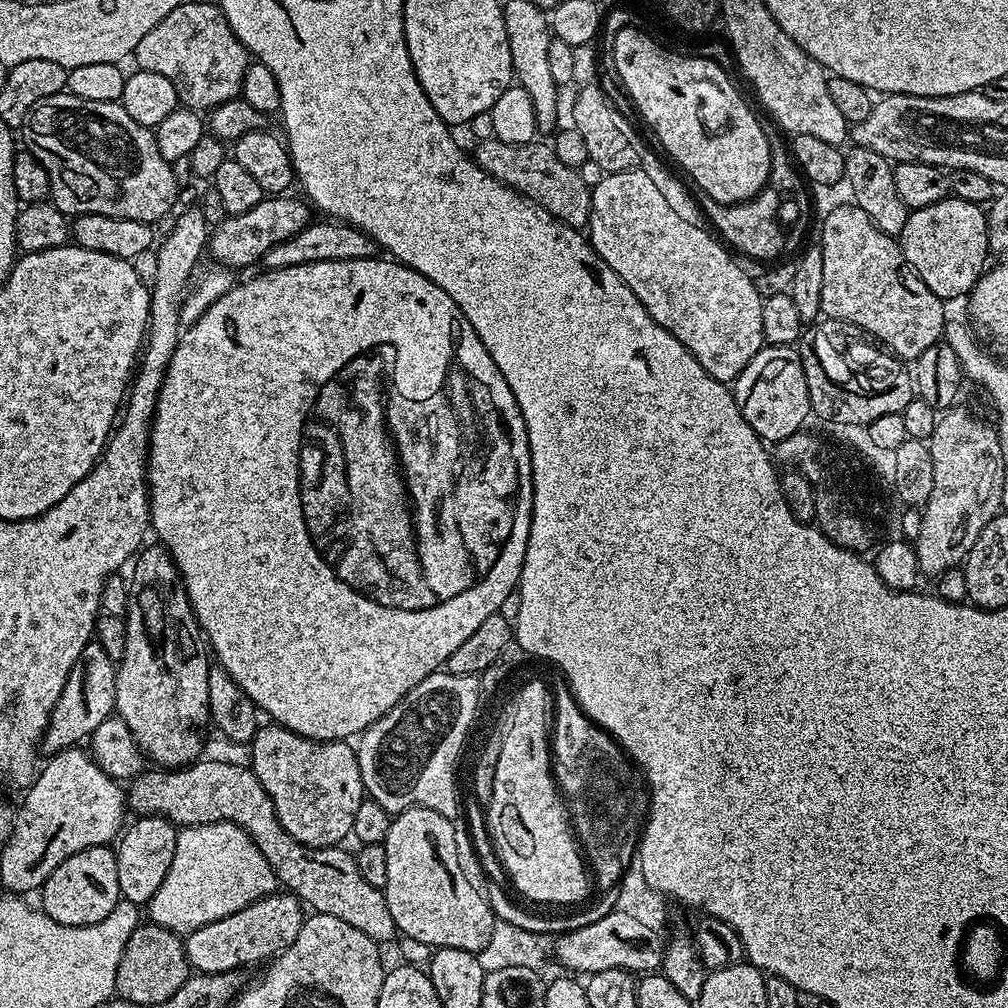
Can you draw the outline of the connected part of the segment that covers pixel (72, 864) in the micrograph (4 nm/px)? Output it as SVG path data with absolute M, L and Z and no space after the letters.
M107 847L88 848L84 852L74 854L68 859L67 864L60 864L50 874L50 878L45 882L42 895L48 905L46 911L50 918L59 920L62 924L73 924L82 926L83 924L97 924L114 910L120 896L118 886L118 870L114 866L114 856Z

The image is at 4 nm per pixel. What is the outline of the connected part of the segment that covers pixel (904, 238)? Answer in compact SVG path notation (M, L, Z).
M945 198L925 208L908 212L904 229L898 233L904 262L917 272L919 283L926 285L935 296L951 302L955 296L967 297L985 271L988 249L987 215L979 203Z

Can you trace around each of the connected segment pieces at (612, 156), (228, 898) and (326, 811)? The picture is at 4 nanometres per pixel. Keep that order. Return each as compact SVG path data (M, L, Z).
M599 83L585 84L579 89L576 101L572 104L571 127L582 134L582 142L586 142L585 154L589 161L597 164L601 173L625 172L637 167L640 161L640 136L632 129L632 124L608 101L608 96L599 88Z
M228 821L187 825L177 833L170 869L146 912L151 923L185 936L271 895L277 886L273 868L244 829Z
M268 722L265 728L264 725L257 727L250 751L252 772L273 803L278 822L293 839L307 848L331 848L344 842L340 840L349 839L354 814L366 798L356 749L351 743L343 740L308 740L289 728Z

